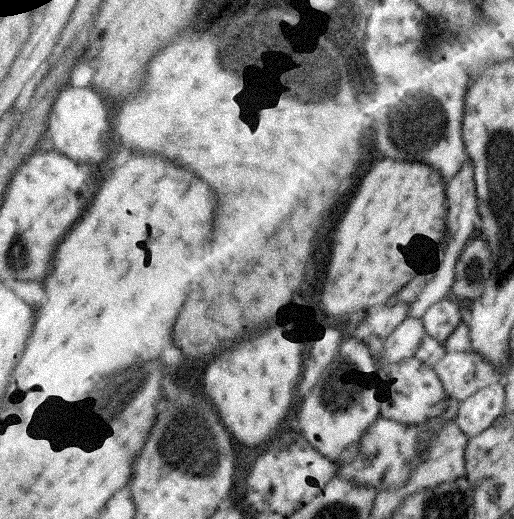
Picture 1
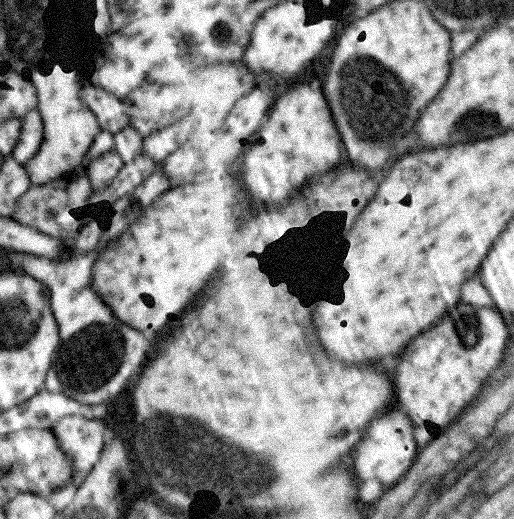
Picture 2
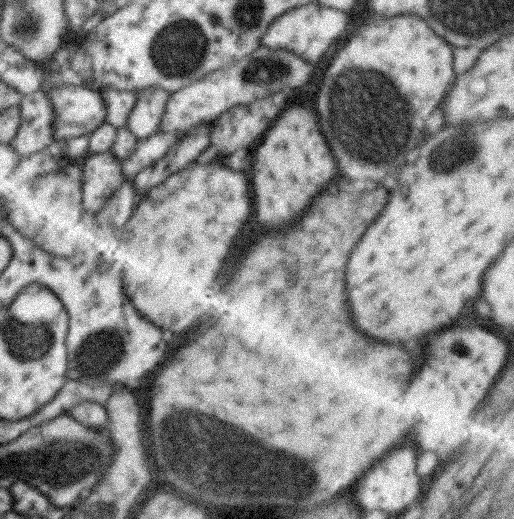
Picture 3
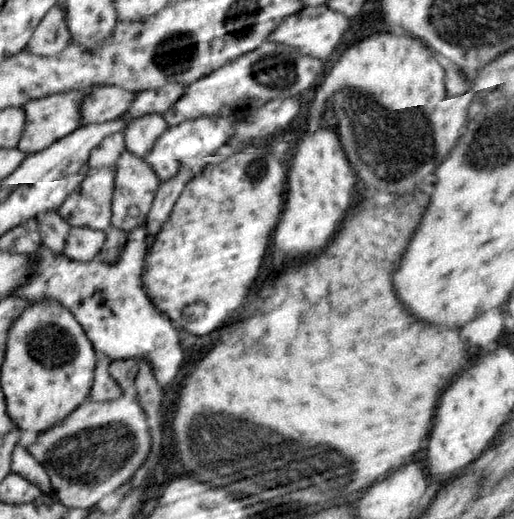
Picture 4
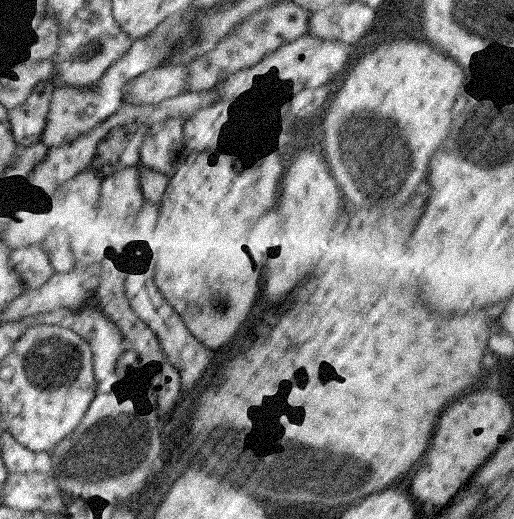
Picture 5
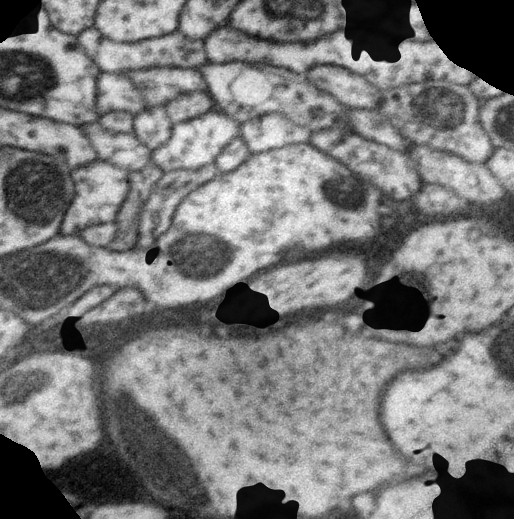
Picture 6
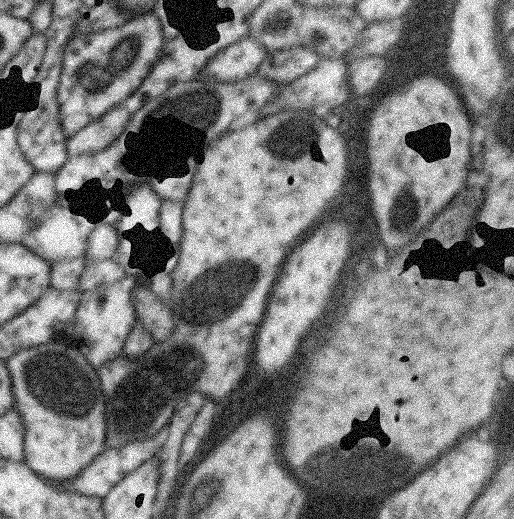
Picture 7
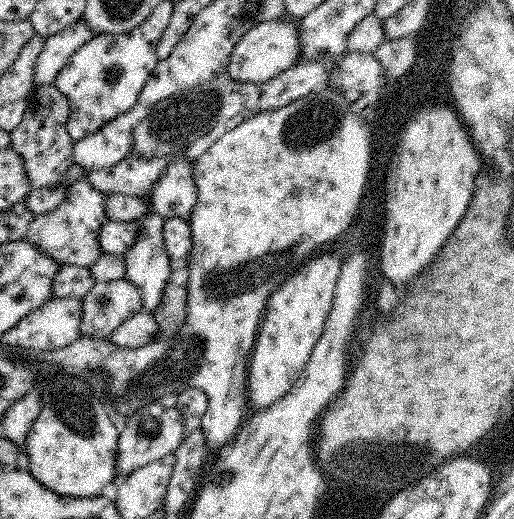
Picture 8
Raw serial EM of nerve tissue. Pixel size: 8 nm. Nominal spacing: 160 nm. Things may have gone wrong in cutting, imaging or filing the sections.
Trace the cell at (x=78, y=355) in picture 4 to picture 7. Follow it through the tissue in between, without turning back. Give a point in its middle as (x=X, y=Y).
(x=58, y=393)

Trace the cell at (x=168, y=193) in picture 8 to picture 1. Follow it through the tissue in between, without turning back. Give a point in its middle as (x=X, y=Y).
(x=408, y=392)

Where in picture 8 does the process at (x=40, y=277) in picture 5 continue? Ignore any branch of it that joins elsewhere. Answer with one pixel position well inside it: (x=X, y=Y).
(x=53, y=234)

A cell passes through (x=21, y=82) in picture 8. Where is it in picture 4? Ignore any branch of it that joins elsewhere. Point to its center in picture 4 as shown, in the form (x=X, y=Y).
(x=52, y=37)

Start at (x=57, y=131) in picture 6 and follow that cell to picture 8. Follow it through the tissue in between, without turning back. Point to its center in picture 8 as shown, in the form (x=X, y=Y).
(x=56, y=325)

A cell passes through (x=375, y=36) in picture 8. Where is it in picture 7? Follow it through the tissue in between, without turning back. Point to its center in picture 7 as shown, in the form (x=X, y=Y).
(x=282, y=23)

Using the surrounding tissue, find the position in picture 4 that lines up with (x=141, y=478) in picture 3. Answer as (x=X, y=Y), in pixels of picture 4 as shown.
(x=150, y=471)

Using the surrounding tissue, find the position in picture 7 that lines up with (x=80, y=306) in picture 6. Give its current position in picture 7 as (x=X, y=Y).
(x=168, y=419)

